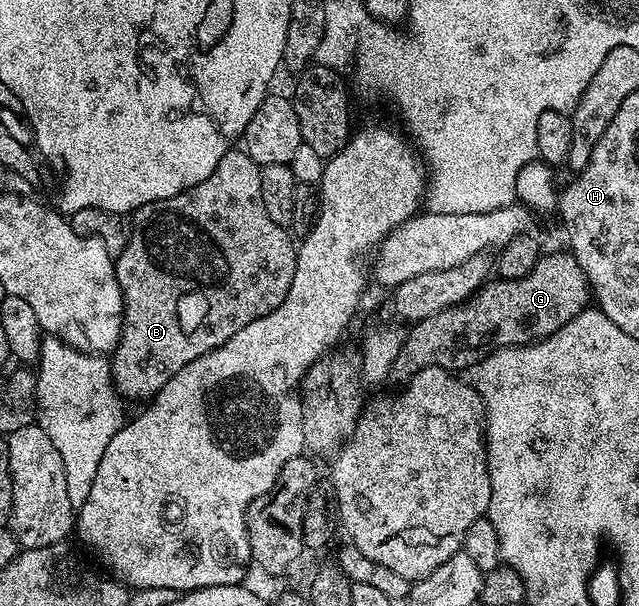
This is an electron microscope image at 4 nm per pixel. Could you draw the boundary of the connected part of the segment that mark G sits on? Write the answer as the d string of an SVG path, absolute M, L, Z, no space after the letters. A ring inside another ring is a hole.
M568 250L553 251L542 254L541 259L535 265L527 277L518 279L494 278L486 282L484 286L474 292L473 296L463 303L456 303L453 307L443 309L431 317L423 317L412 324L413 327L404 336L401 342L399 357L395 359L395 365L389 368L389 379L397 382L397 385L408 383L415 373L419 373L425 367L438 367L444 371L454 373L468 372L477 366L480 359L488 357L492 351L500 347L521 347L525 343L532 343L539 339L546 339L551 333L563 329L571 317L579 317L591 303L591 288L589 281L579 261Z

